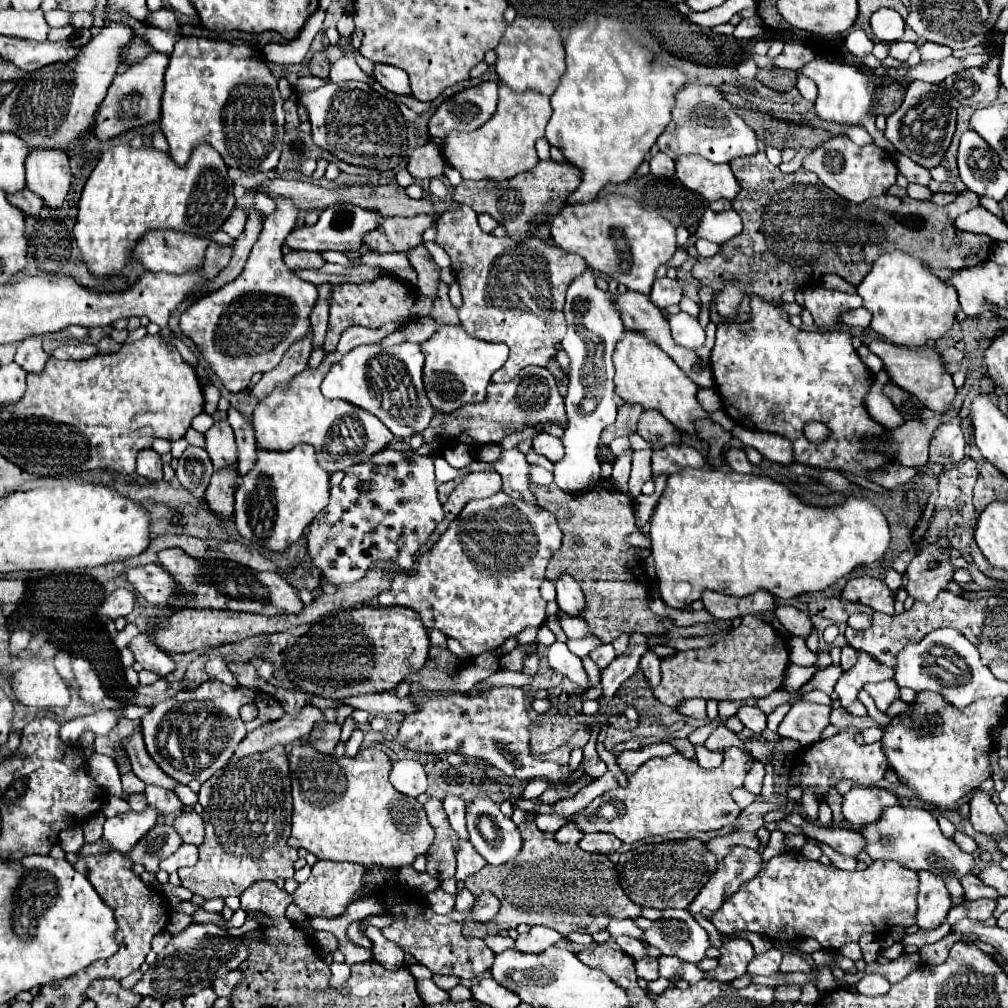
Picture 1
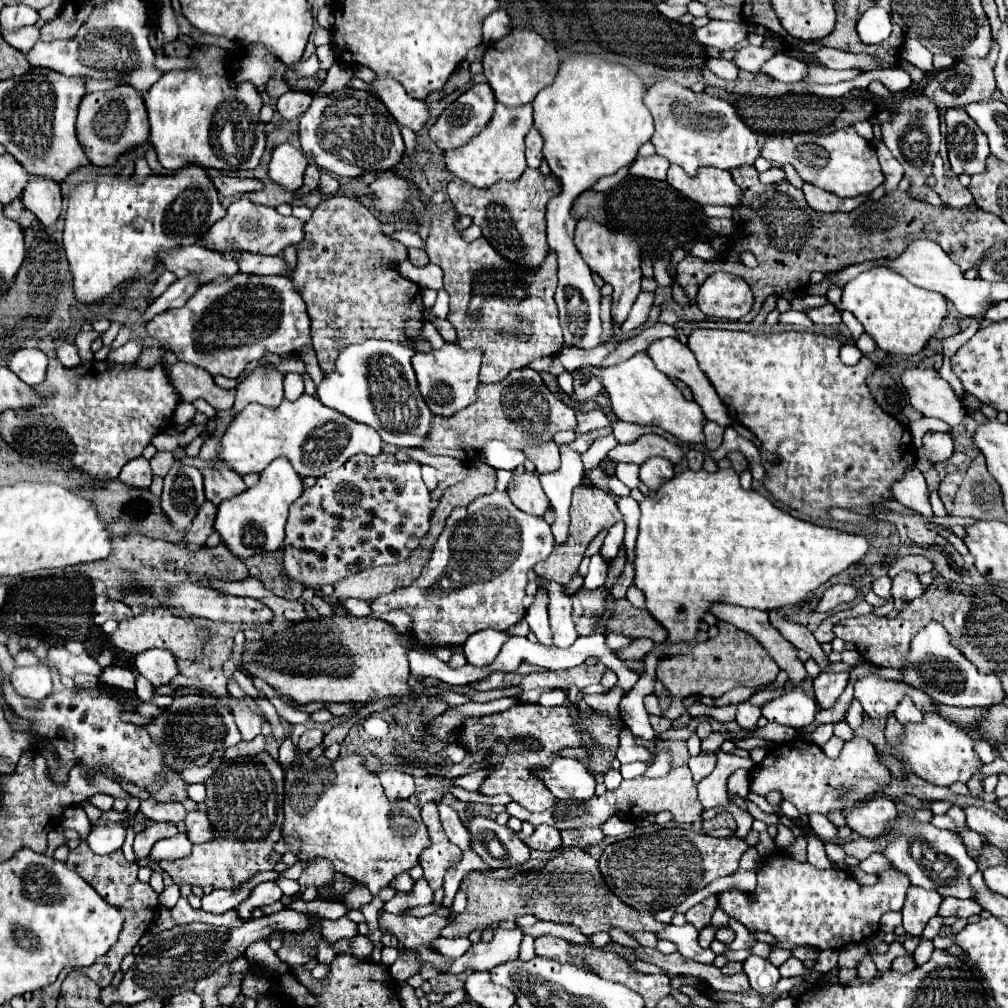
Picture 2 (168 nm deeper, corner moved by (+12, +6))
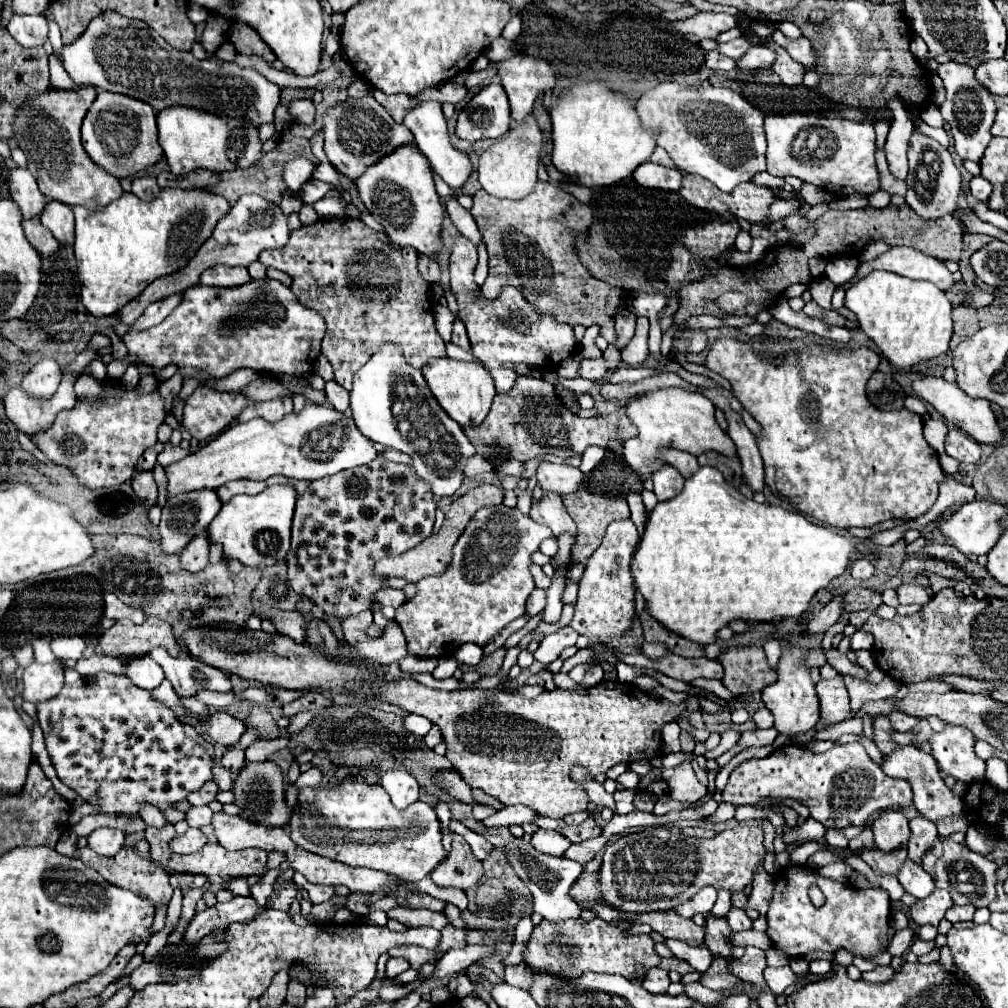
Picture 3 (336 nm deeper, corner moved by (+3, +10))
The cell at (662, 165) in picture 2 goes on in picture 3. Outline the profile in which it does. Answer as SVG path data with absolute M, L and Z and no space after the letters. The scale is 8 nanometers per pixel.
M644 162L632 174L634 182L642 188L650 190L664 190L664 192L680 192L682 188L682 174L672 168L664 168L652 162Z

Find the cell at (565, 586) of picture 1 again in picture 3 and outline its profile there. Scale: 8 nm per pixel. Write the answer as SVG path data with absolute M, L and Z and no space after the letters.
M570 626L560 628L558 632L548 634L548 636L540 642L538 650L534 652L534 660L538 660L540 664L546 666L546 664L554 662L554 660L560 656L560 652L562 652L564 648L574 646L576 640L578 640L578 632L574 632Z

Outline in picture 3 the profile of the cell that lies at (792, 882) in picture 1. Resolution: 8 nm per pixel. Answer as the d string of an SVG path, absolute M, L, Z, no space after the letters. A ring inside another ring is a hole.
M792 866L788 868L788 874L780 874L776 878L776 888L766 920L766 934L774 948L786 952L790 958L804 958L812 950L832 954L838 950L848 950L854 956L872 958L888 948L886 934L890 928L890 896L882 888L856 890L848 886L848 882L828 880L808 868ZM812 884L818 884L826 898L820 908L816 908L808 898L808 888Z

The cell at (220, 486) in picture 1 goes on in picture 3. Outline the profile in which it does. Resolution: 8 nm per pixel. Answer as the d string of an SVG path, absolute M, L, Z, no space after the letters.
M206 532L198 534L180 554L182 570L186 570L186 572L200 572L200 570L204 570L206 564L208 564L208 548L210 548L210 542L208 542Z

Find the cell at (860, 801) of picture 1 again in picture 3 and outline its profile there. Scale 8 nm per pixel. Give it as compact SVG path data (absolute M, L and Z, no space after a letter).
M880 812L872 822L876 848L882 852L896 852L910 840L910 826L902 812Z

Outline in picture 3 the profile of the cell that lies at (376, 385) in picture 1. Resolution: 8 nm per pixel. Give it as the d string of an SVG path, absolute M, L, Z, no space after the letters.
M394 344L376 352L354 376L350 410L358 430L384 448L412 456L412 470L432 486L436 498L456 494L464 480L464 466L476 454L458 422L454 422L432 396L420 370L406 364Z

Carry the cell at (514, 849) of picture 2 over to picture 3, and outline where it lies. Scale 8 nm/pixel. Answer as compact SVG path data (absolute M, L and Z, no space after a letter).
M514 838L508 846L504 846L504 856L508 864L514 868L518 878L528 886L534 898L534 912L538 912L546 920L566 920L570 916L582 914L578 904L568 896L572 884L582 874L582 864L568 860L568 858L554 858L554 856L542 856L540 852L534 852L534 848L524 842L522 838Z

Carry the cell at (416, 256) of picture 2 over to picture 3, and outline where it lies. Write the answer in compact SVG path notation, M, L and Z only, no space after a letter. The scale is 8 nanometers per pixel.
M420 256L418 258L418 272L420 276L428 282L428 284L436 284L440 280L440 268L436 264L434 258L428 258L428 256Z

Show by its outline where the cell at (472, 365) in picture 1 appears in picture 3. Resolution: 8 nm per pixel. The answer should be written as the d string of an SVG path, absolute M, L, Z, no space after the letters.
M432 358L422 368L422 374L434 398L438 400L438 404L450 418L462 424L462 428L472 428L472 426L482 424L486 414L490 412L490 404L496 394L492 376L484 368L484 364L468 364L468 362L458 362L452 358Z

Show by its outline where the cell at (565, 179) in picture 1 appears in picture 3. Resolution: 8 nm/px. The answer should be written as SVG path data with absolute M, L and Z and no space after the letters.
M538 180L536 190L522 198L522 200L500 200L490 196L484 190L478 190L474 196L474 208L472 216L484 236L484 244L488 248L490 256L490 274L486 282L482 284L482 296L488 300L494 300L504 286L514 286L522 292L522 296L534 306L538 314L546 312L556 322L568 324L568 326L600 326L600 334L612 344L616 340L614 332L614 316L606 314L606 296L614 290L614 286L594 278L590 270L586 270L578 260L578 248L576 248L576 236L586 236L588 228L592 224L592 210L590 206L580 204L572 194L558 188L554 182L542 182Z

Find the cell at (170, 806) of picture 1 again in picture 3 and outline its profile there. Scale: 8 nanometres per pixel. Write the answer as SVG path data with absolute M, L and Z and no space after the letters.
M200 806L200 808L192 808L188 814L186 814L186 822L192 826L192 828L202 828L206 824L212 822L212 810L208 806Z

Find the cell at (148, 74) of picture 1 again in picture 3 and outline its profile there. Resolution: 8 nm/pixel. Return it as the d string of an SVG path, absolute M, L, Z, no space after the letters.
M98 92L82 122L82 146L86 154L114 178L132 178L134 174L154 166L162 158L158 144L156 112L146 102L138 102L124 94Z

